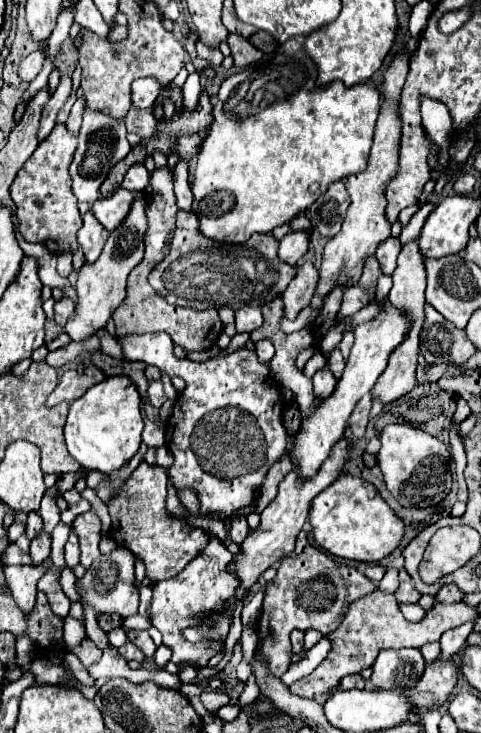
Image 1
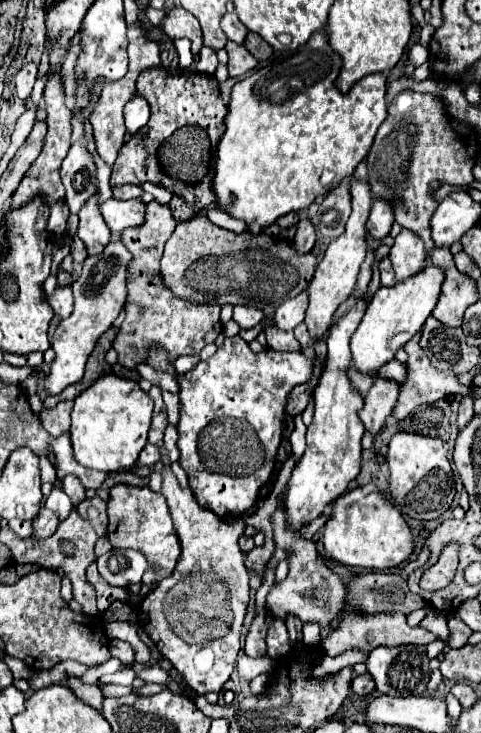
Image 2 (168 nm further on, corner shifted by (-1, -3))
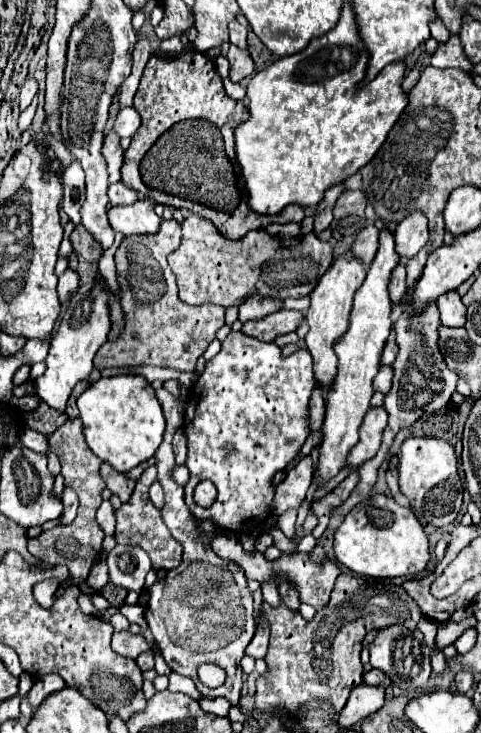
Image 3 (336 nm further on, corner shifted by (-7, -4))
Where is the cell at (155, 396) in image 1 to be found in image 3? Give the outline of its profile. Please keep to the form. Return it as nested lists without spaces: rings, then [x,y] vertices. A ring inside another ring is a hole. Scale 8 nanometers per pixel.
[[[165,387],[157,389],[157,399],[163,407],[167,429],[163,435],[163,443],[157,449],[157,469],[159,469],[159,483],[165,491],[165,507],[161,509],[163,521],[169,527],[171,535],[183,545],[183,561],[177,569],[167,571],[165,581],[155,581],[149,591],[145,621],[155,637],[155,643],[171,667],[171,671],[191,677],[195,687],[203,697],[215,699],[225,697],[231,705],[239,703],[241,691],[241,659],[245,655],[247,645],[255,635],[255,611],[253,611],[253,597],[247,589],[245,573],[237,563],[219,559],[209,543],[213,535],[219,531],[211,521],[199,521],[191,515],[183,501],[183,487],[171,479],[171,469],[175,467],[175,457],[171,449],[171,441],[177,429],[183,427],[183,403],[173,397]],[[201,663],[215,663],[227,671],[227,681],[217,687],[205,687],[197,677],[197,667]]]

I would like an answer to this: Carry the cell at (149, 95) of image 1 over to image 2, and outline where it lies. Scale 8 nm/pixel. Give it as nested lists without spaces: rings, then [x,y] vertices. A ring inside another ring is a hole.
[[[135,94],[135,98],[131,98],[125,106],[125,126],[127,132],[135,134],[139,128],[143,128],[149,120],[149,106],[147,100],[141,94]]]

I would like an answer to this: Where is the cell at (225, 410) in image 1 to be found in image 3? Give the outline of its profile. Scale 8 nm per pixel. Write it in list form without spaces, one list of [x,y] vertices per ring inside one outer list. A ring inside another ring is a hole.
[[[229,333],[221,343],[221,351],[207,361],[205,371],[199,381],[191,387],[187,409],[185,409],[185,427],[187,437],[187,459],[185,467],[189,469],[189,483],[185,489],[185,503],[197,519],[209,519],[215,527],[223,531],[241,533],[255,523],[261,523],[271,513],[271,503],[275,495],[273,477],[283,471],[301,451],[309,435],[309,399],[315,387],[311,355],[307,349],[299,349],[291,355],[283,355],[275,343],[261,343],[243,333]],[[197,481],[213,481],[217,487],[217,499],[209,509],[197,507],[193,501],[193,489]]]

